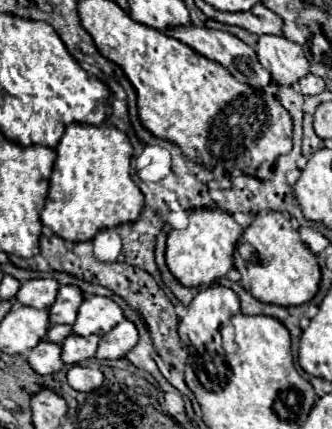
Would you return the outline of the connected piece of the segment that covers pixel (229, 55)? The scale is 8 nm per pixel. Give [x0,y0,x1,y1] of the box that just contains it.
[168,26,270,88]

